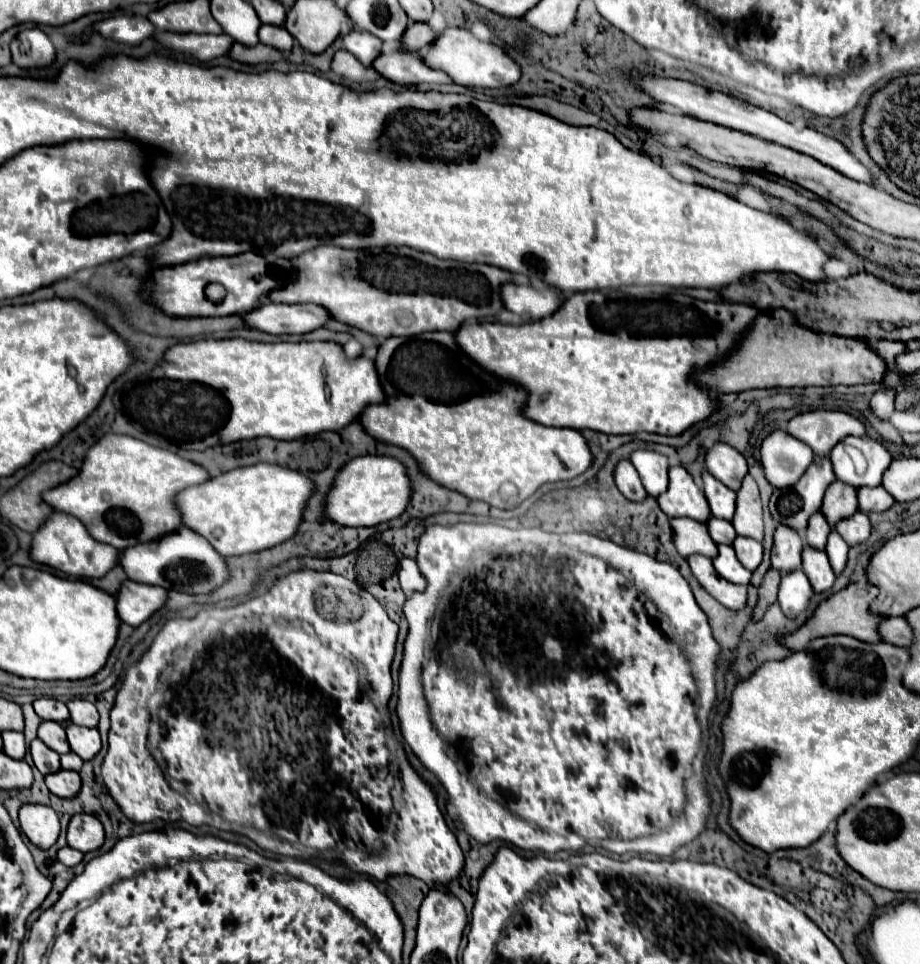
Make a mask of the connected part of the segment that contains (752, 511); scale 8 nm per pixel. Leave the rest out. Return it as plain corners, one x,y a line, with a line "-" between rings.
745,475
741,489
737,491
735,515
731,519
737,535
753,537
757,541
763,539
763,511
757,483
751,475

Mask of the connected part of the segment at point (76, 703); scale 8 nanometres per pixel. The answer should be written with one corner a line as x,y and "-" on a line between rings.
71,699
67,701
69,713
71,713
71,721
75,725
83,725
83,727
97,727
99,723
99,713
95,709
95,705
91,701
85,699

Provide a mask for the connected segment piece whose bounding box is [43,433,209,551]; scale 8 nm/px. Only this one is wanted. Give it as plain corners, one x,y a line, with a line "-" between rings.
107,433
87,451
77,477
47,489
43,499
49,507
55,507
55,511
75,515
95,541
109,543
121,551
173,533
181,525
173,497
177,491
207,479
209,475
205,475
203,467
167,449
153,447
129,435

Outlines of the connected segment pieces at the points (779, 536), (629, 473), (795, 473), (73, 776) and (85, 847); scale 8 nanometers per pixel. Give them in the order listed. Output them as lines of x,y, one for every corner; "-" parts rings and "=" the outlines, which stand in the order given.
779,525
775,531
775,543
771,549
771,565
781,573
801,567
801,549
803,541
795,529
=
623,459
623,461
617,463
617,467
615,467
615,471
613,471
613,477
615,477
617,489
619,489
629,501
641,501
641,499
645,499
647,491
643,489
643,483
641,483
641,479
639,479
635,467
633,467
627,459
=
773,431
761,443
761,465
765,479
775,489
785,489
797,483
813,461
813,451
787,431
=
61,769
53,775
47,775
45,783
47,783
49,791
55,793
57,797
75,797
77,791
81,789
81,777
77,771
=
73,815
67,829
67,843
77,851
95,851
103,845
105,833
97,819
89,815

